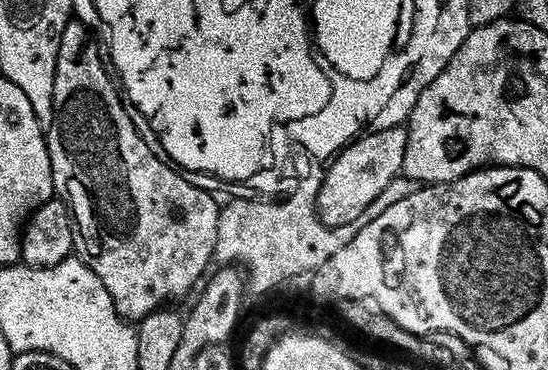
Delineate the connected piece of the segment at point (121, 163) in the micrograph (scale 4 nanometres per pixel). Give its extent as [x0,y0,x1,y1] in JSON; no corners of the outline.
[46,20,222,324]

